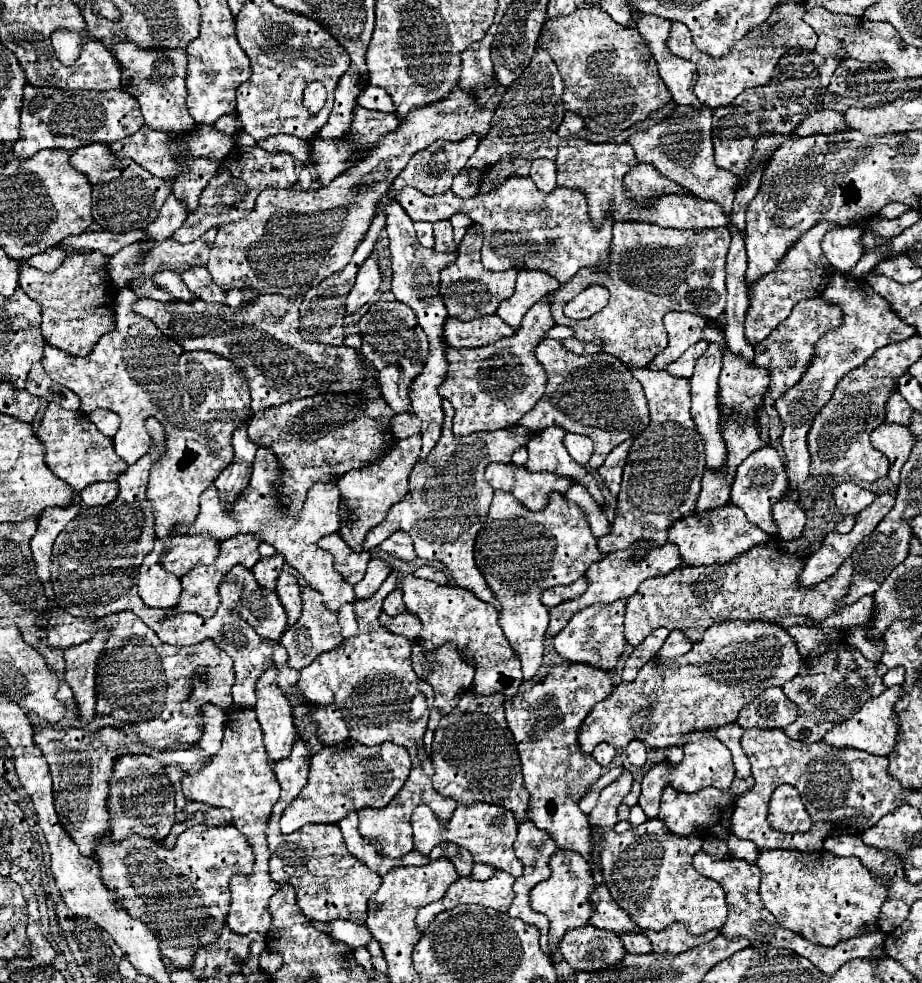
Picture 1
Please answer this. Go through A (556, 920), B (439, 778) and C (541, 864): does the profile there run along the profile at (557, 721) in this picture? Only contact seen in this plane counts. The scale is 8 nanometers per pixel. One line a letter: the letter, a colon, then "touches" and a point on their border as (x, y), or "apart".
A: touches (584, 859)
B: touches (518, 756)
C: touches (544, 830)

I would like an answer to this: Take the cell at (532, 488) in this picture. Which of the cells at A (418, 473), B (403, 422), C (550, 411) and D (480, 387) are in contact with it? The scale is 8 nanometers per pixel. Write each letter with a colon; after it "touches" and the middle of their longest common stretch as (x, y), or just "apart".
A: touches (485, 469)
B: apart
C: apart
D: apart

